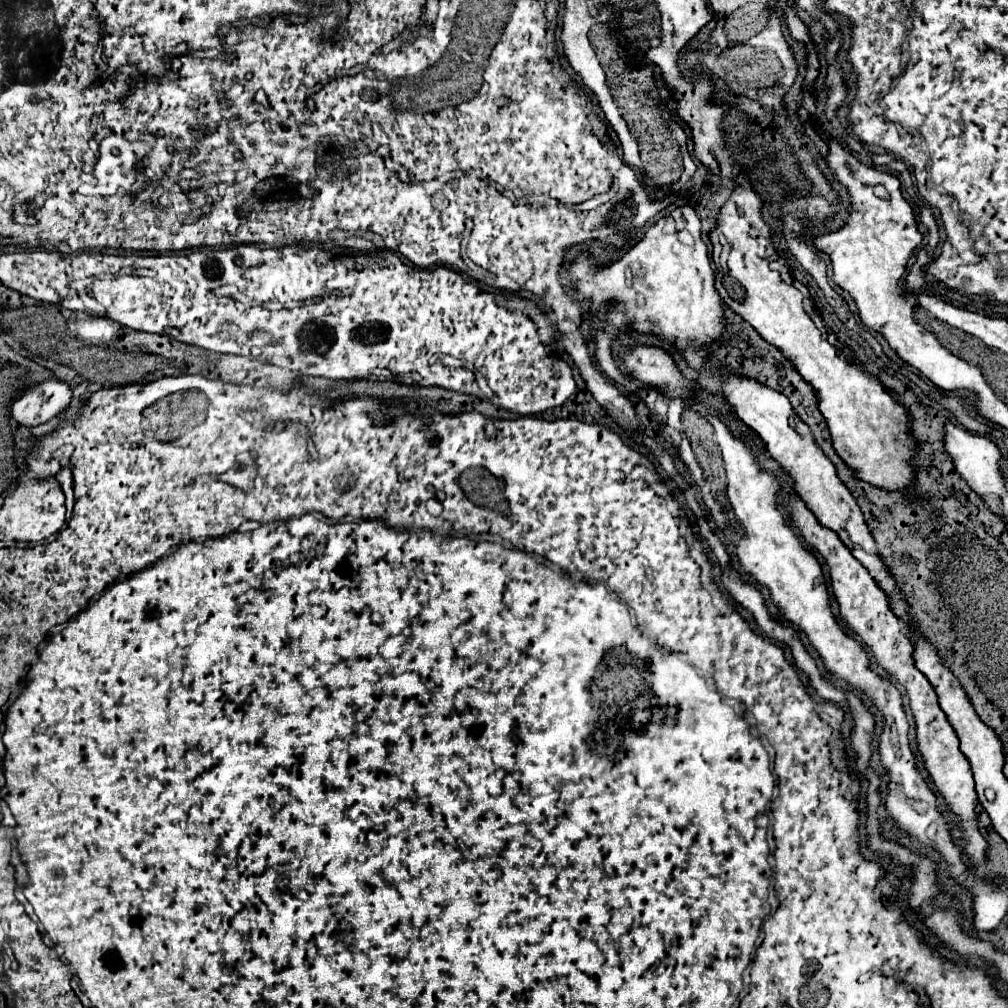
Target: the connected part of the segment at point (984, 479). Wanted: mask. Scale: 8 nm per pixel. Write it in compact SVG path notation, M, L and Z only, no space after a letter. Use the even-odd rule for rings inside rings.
M953 423L943 425L943 445L945 445L945 451L953 459L955 471L967 481L967 485L985 501L985 505L993 513L997 513L997 511L1001 513L1001 495L1007 495L1007 487L999 473L1001 453L997 449L997 445L991 439L973 435L967 429L961 429L959 425L953 425Z

